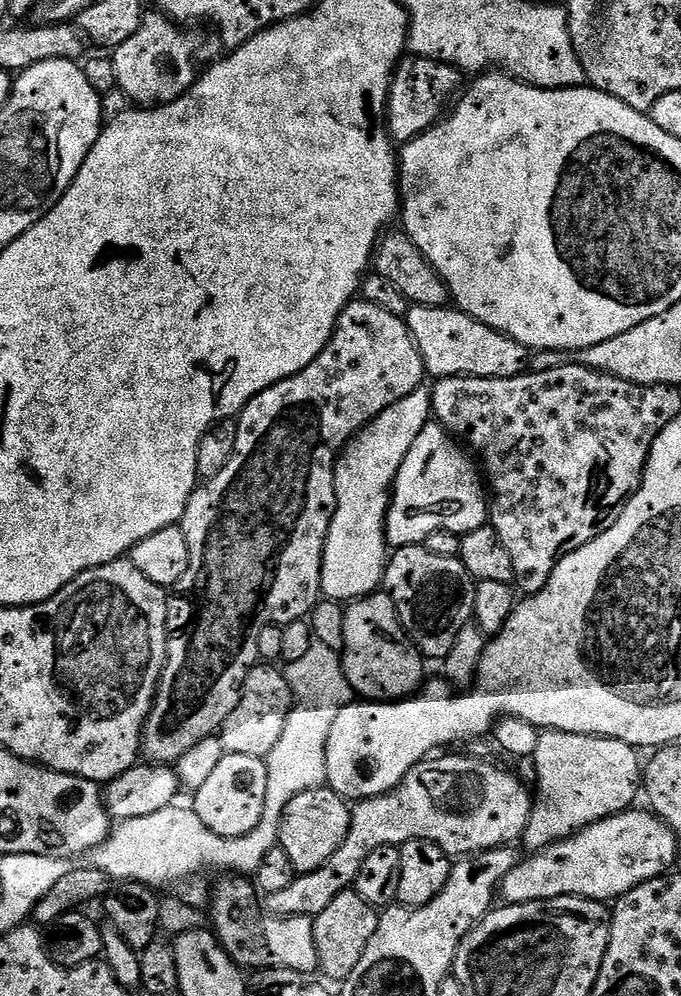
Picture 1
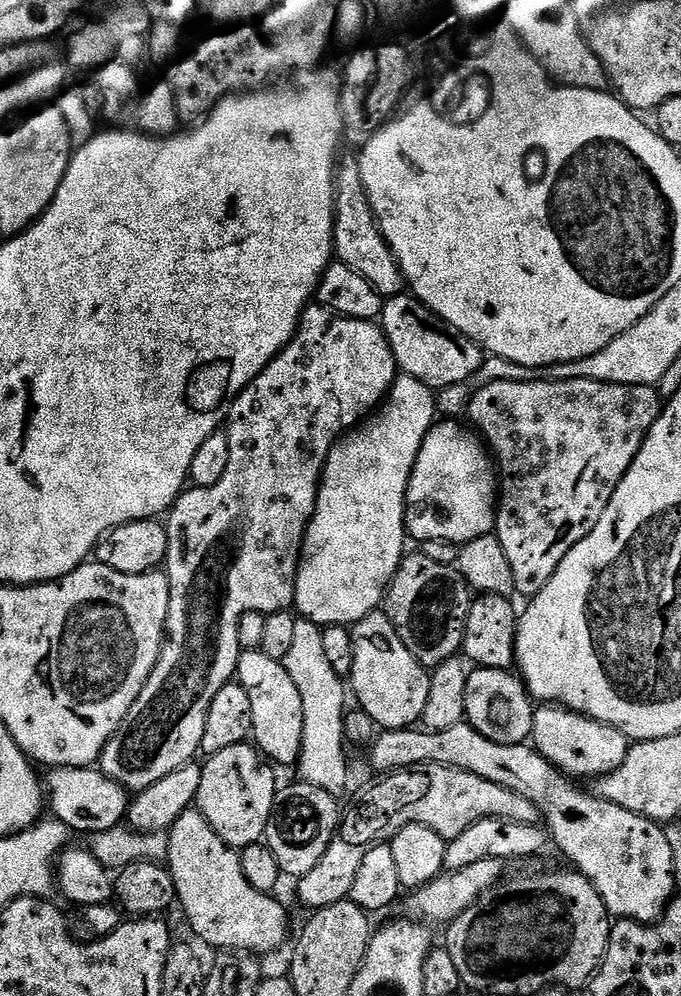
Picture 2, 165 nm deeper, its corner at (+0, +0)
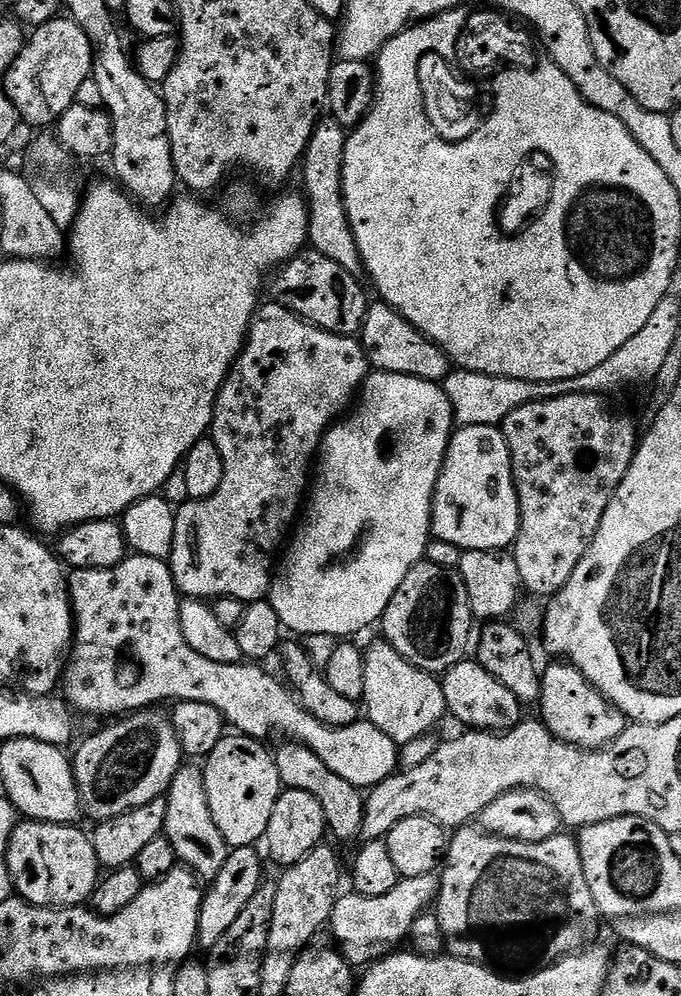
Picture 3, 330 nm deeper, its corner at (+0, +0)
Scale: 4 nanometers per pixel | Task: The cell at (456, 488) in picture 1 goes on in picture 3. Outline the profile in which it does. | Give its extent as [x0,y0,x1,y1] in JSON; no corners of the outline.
[432,425,520,552]

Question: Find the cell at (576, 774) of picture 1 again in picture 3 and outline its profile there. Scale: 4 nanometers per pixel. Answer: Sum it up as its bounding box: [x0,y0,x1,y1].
[538,662,630,750]

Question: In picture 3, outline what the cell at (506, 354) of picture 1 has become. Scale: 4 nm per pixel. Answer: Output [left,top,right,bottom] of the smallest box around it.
[358,303,450,382]

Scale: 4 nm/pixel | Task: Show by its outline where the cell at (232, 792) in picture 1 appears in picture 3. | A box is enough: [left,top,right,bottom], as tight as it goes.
[203,734,282,849]

